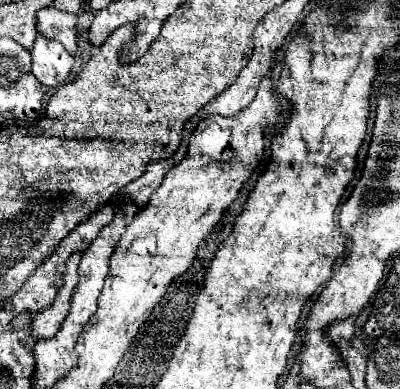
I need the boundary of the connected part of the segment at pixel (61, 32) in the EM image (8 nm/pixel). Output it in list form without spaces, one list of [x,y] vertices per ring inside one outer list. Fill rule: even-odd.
[[[52,6],[44,8],[38,12],[38,32],[40,32],[38,36],[48,38],[52,42],[60,42],[60,46],[64,46],[68,50],[68,54],[75,59],[74,54],[78,50],[76,22],[78,20],[72,14],[64,14]]]

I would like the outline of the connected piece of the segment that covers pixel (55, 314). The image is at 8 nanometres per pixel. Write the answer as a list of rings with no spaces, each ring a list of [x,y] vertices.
[[[80,254],[68,260],[68,270],[64,276],[64,286],[60,286],[60,296],[56,296],[56,302],[48,310],[42,310],[32,320],[32,330],[34,330],[32,334],[36,334],[38,338],[50,338],[60,330],[60,324],[64,322],[70,310],[70,296],[78,284],[78,272],[76,272],[78,262],[80,262]]]

